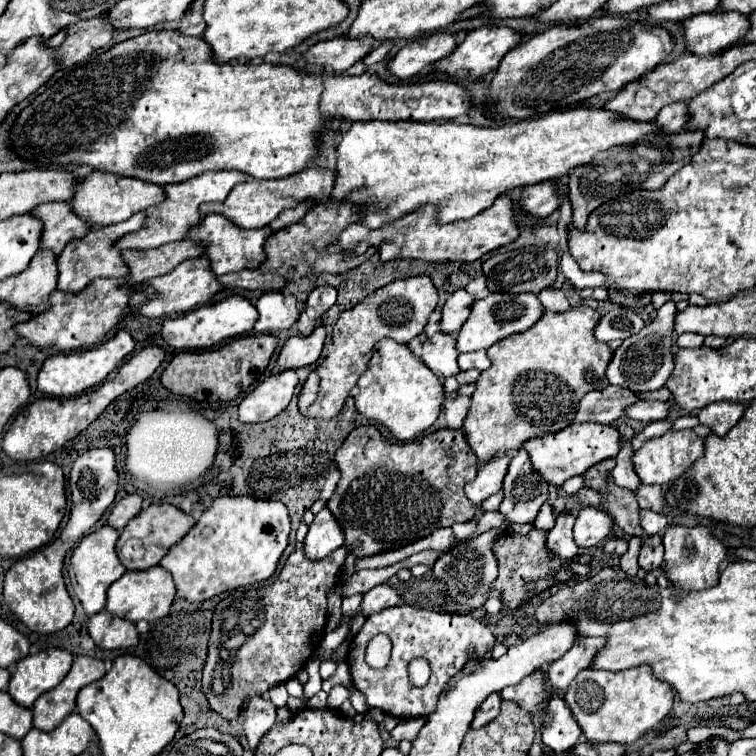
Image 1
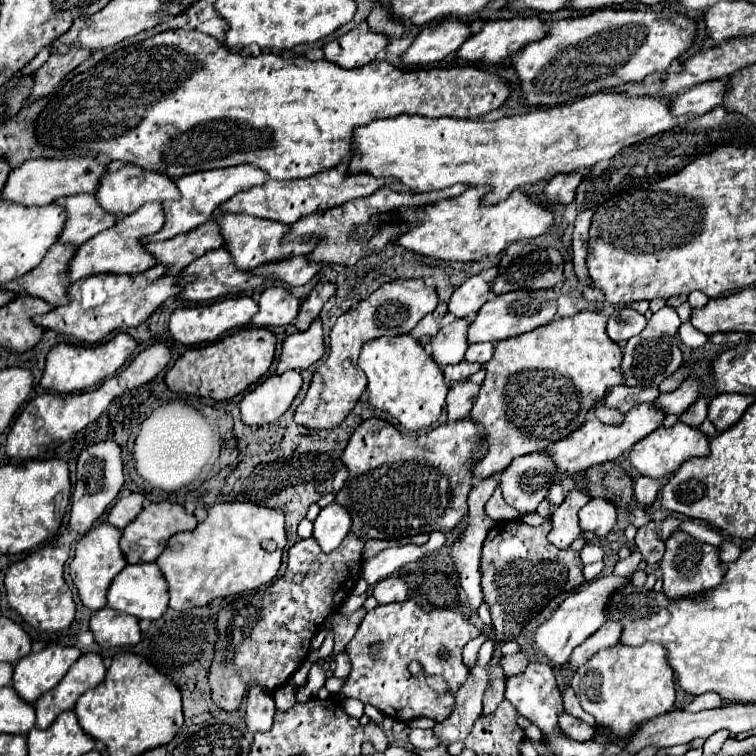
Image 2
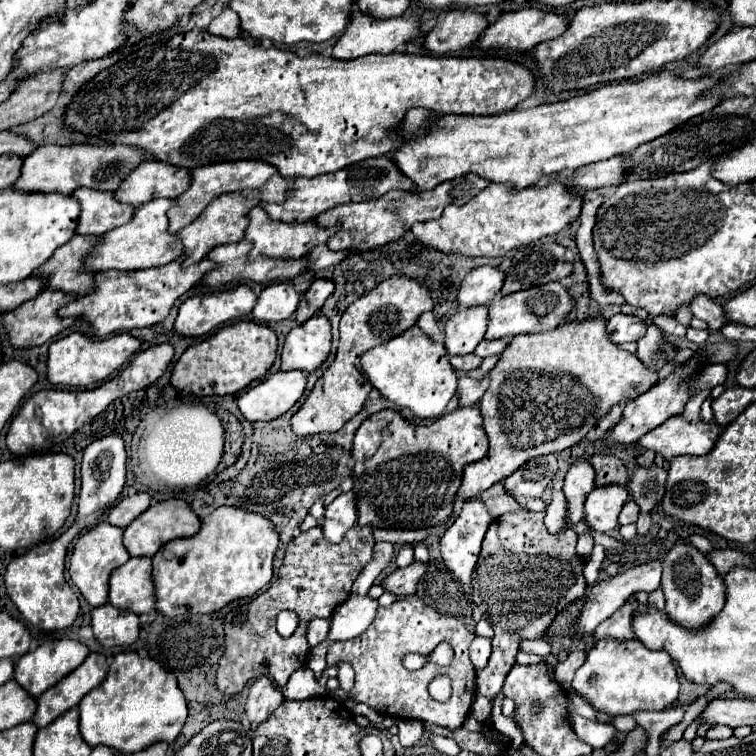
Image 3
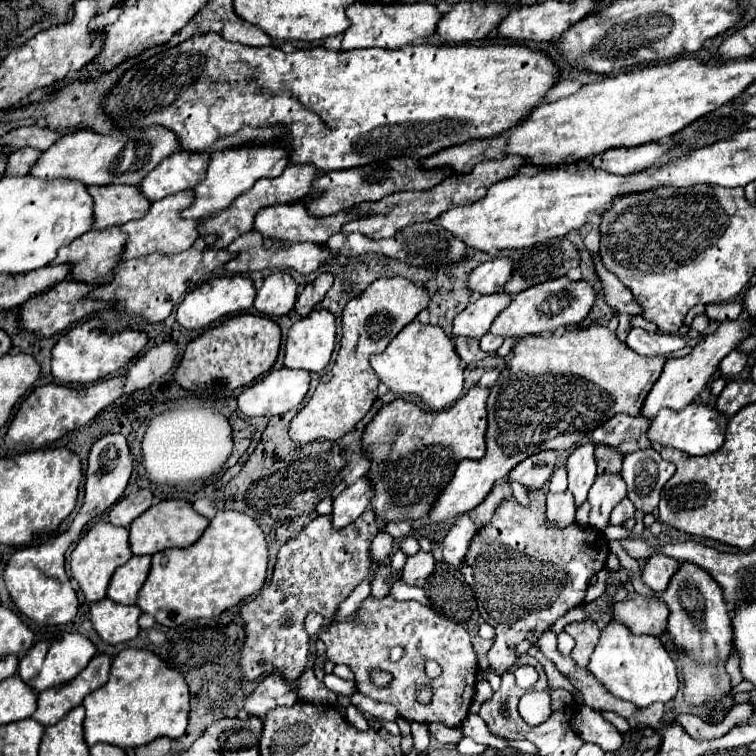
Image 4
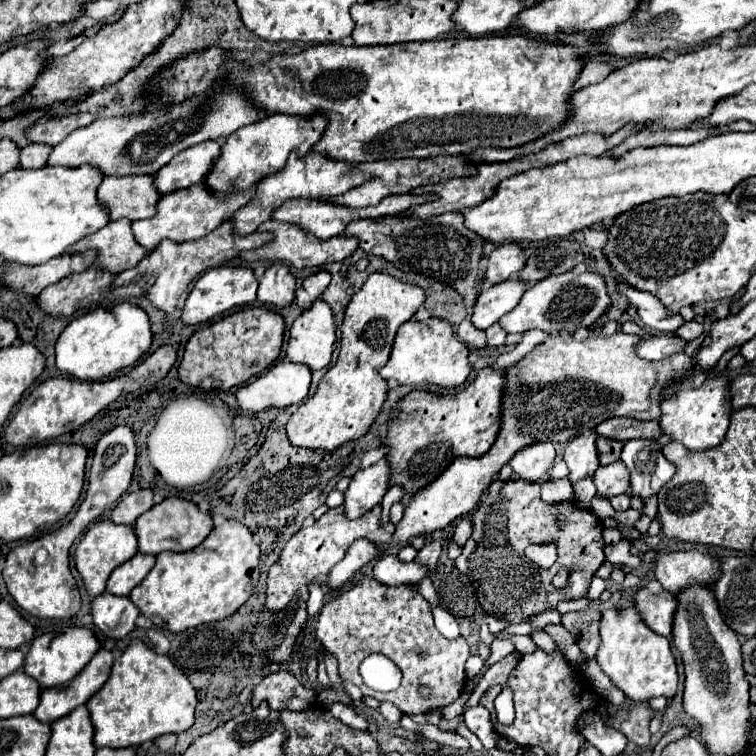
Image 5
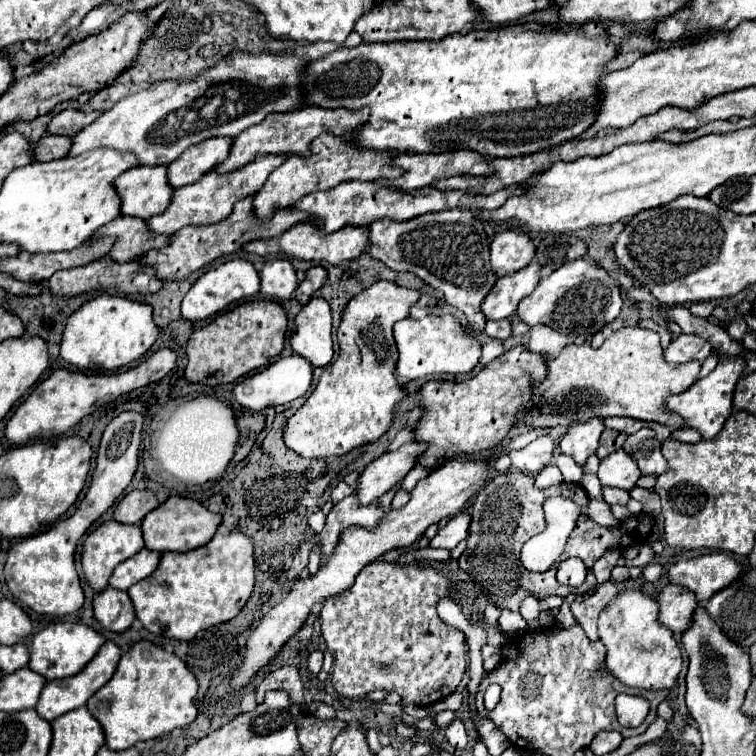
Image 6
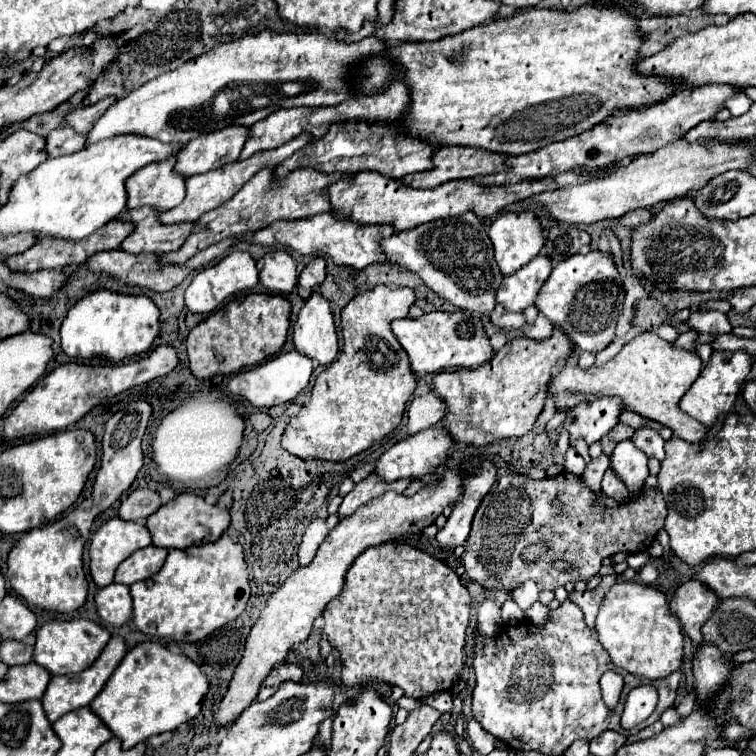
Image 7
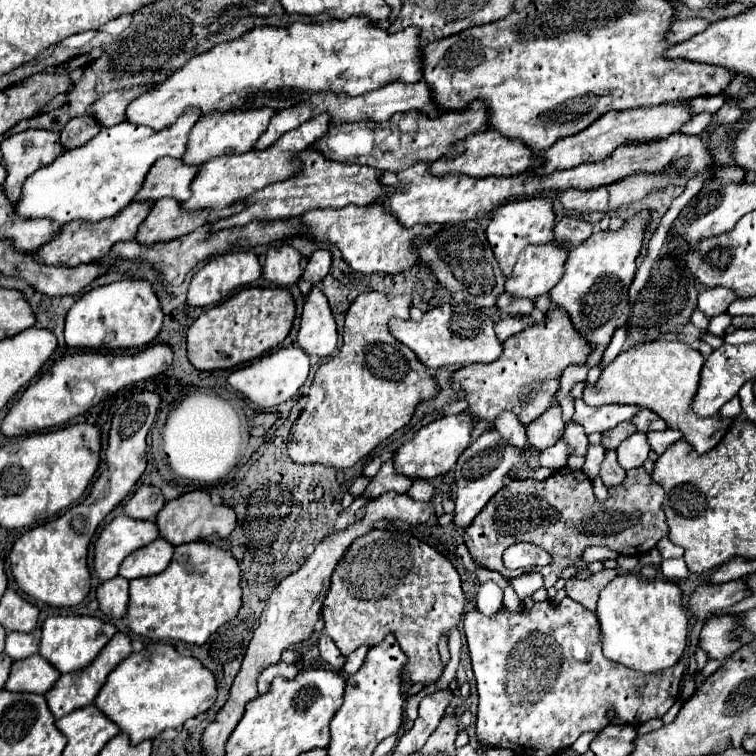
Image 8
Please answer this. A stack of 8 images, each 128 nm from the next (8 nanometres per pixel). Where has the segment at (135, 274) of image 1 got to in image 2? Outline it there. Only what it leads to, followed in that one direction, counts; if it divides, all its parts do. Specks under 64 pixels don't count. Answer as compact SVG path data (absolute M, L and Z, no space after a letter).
M212 216L212 220L208 220L206 224L194 228L190 232L184 232L182 236L174 236L166 242L148 242L146 250L160 264L172 266L172 274L178 274L178 264L180 264L180 272L182 272L192 260L200 258L208 250L224 246L222 232L218 232L218 224L214 224L214 220L216 218Z

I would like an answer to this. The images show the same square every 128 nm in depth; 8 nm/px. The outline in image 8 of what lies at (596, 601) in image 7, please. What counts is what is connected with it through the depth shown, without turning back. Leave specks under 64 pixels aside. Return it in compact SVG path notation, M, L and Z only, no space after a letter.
M600 570L586 578L570 578L566 580L566 592L572 600L580 602L588 610L596 610L596 600L600 590L616 576L616 570Z

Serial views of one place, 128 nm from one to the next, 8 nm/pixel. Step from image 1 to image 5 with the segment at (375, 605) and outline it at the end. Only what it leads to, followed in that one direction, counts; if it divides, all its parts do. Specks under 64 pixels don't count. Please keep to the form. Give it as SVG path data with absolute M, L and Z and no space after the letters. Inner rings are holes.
M432 540L432 542L428 542L428 544L418 552L416 562L428 564L430 570L434 570L434 568L436 568L436 562L438 562L438 556L440 556L440 552L442 552L442 548L444 548L444 540ZM424 578L424 580L418 584L418 590L422 592L422 596L424 596L432 606L440 606L438 592L436 592L436 588L434 588L434 584L432 584L430 578Z

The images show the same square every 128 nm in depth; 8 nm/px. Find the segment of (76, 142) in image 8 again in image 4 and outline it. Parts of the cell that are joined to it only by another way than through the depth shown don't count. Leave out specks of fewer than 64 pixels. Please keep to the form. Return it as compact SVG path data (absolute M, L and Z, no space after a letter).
M20 148L20 150L14 150L10 156L8 156L8 166L6 166L6 174L8 176L24 176L30 172L30 168L36 164L38 156L42 152L36 150L36 148Z

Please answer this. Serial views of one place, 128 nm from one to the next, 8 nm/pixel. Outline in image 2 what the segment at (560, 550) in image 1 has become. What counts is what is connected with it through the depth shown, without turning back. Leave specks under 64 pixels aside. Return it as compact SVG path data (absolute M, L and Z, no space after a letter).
M574 488L568 492L566 500L552 512L552 530L548 534L548 540L556 548L568 548L582 534L582 528L578 524L578 510L588 500L588 492Z

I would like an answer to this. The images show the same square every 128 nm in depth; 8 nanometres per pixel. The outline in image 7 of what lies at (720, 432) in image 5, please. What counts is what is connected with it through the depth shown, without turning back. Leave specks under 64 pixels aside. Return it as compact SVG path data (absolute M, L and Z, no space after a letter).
M714 350L710 362L704 366L704 370L696 378L696 382L690 386L690 390L680 400L680 408L686 414L690 414L692 418L700 420L704 426L708 426L708 428L714 426L718 414L732 410L732 406L738 398L738 392L740 392L748 372L752 370L752 364L754 364L754 358L744 350L734 350L734 352Z

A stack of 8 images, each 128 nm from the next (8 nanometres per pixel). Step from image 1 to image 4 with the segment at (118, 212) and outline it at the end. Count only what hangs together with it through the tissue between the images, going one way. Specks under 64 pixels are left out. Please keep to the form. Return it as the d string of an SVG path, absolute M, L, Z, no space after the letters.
M178 150L166 160L162 160L162 164L158 164L140 182L140 190L146 194L146 198L154 202L170 194L176 194L180 190L194 188L196 184L202 182L202 176L206 176L208 162L210 162L210 156L194 156Z

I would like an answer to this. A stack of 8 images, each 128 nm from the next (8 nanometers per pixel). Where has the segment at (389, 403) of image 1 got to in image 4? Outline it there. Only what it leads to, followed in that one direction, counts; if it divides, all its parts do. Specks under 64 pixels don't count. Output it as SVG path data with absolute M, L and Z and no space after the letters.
M410 322L382 354L370 358L370 364L380 382L384 382L392 392L416 396L430 410L442 410L462 394L464 366L454 352L454 340L448 338L442 328L432 324Z

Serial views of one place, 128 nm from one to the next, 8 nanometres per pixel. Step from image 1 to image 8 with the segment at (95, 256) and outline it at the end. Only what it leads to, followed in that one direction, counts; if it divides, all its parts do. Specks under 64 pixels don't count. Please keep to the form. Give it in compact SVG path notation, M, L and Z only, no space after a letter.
M318 116L318 120L306 120L302 128L286 132L286 136L282 136L282 140L274 144L274 148L266 148L262 152L250 150L240 156L218 156L218 160L208 160L206 164L202 164L196 180L192 182L192 198L184 202L182 208L224 208L234 200L242 200L242 196L250 196L250 192L256 192L266 184L274 184L274 180L288 180L294 172L298 172L298 160L294 160L294 156L306 150L314 140L318 140L318 136L324 136L328 128L330 120L326 120L326 116Z

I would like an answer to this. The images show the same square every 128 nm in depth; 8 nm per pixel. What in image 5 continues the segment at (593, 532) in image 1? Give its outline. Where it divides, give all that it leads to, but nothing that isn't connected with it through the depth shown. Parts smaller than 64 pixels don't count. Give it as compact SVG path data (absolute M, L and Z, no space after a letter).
M616 460L614 464L608 464L608 466L600 466L598 472L594 472L594 482L596 482L598 494L602 494L606 498L630 492L628 472L626 472L622 460Z

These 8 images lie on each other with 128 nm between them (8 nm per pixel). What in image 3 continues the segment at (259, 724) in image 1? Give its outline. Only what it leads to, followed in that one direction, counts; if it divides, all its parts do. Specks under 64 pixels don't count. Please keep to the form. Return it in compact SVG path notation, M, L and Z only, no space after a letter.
M262 676L250 686L250 694L246 700L246 716L252 724L262 724L282 702L282 690L278 690L278 686L274 686L270 678Z

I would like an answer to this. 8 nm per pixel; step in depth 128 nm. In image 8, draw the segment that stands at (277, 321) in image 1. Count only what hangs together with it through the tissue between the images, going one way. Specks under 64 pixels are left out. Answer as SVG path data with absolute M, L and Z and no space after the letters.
M288 244L282 246L272 246L266 254L264 262L264 280L276 284L276 286L290 286L296 284L298 278L302 276L302 266L300 266L302 254L294 250Z

